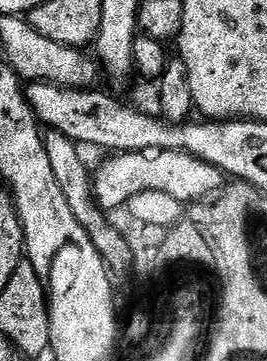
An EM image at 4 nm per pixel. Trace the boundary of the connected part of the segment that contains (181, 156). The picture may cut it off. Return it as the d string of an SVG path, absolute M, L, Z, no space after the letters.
M168 150L167 152L124 152L111 155L93 173L94 199L103 212L114 214L118 207L129 205L136 194L144 190L161 190L172 194L183 206L213 197L224 187L224 173L216 166L204 162L187 152Z

